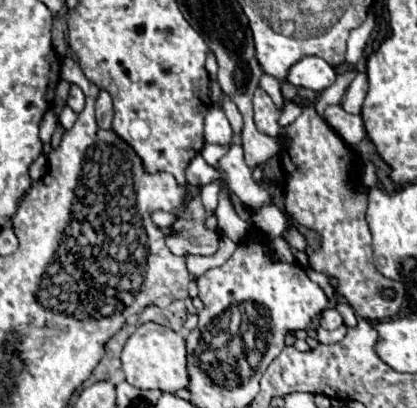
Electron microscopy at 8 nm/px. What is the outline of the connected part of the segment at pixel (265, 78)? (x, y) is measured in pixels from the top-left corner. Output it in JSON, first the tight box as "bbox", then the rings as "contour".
{"bbox":[260,75,282,109],"contour":[[[262,75],[262,79],[260,79],[260,87],[264,89],[264,91],[268,91],[268,95],[272,97],[272,101],[276,103],[276,107],[280,109],[282,107],[282,91],[280,91],[280,81],[276,79],[276,77],[272,77],[272,75]]]}

